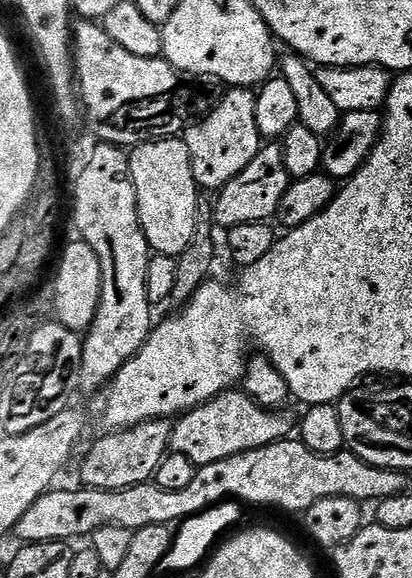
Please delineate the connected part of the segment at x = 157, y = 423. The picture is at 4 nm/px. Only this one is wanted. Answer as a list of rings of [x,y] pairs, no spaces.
[[[150,418],[128,430],[105,433],[88,450],[80,466],[80,478],[90,490],[125,490],[155,479],[158,464],[170,452],[173,423],[167,418]]]

